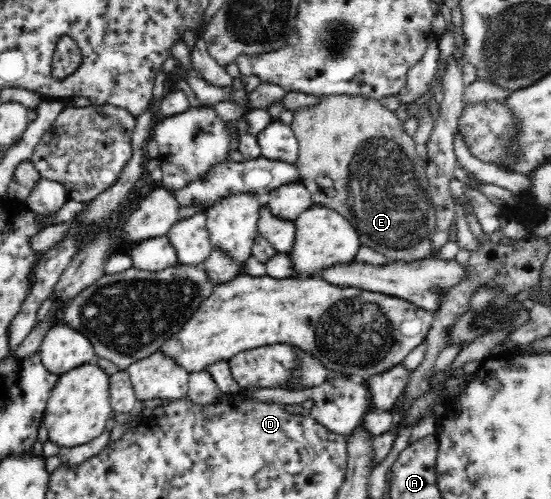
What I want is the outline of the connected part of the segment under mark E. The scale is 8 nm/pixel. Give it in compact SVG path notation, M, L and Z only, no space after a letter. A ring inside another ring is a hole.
M324 95L319 97L320 101L309 107L303 107L294 111L294 117L290 127L294 130L296 139L298 140L298 159L295 162L298 168L301 181L309 189L312 194L312 201L314 205L327 207L331 210L337 211L339 214L353 224L353 228L359 234L359 240L365 246L371 246L377 252L392 258L392 260L411 262L414 260L421 260L431 255L431 236L435 230L436 217L433 201L430 199L428 179L426 178L426 162L419 159L417 151L415 150L414 140L411 136L403 130L403 125L399 118L393 111L387 109L378 102L378 99L366 99L362 96L349 96L349 95ZM319 176L328 176L333 180L336 195L334 197L327 197L317 185L316 181Z

